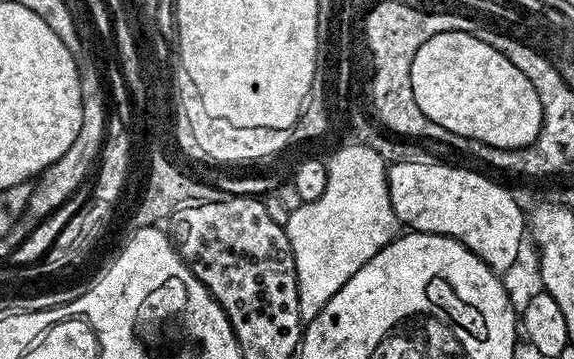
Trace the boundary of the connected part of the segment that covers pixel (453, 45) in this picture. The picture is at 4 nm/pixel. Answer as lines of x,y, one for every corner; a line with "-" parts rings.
445,32
428,38
428,42
416,50
416,58
412,58
410,77
416,106
420,106
436,126
444,126
444,130
452,130
452,134
479,140
493,148
523,148
540,134
542,107
532,82
528,82
522,69
512,66
500,50
492,50
488,42
480,42
471,32

